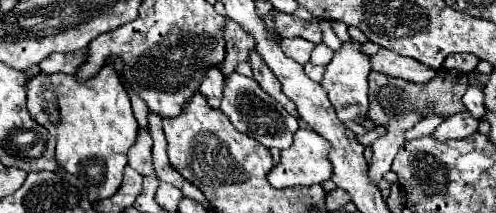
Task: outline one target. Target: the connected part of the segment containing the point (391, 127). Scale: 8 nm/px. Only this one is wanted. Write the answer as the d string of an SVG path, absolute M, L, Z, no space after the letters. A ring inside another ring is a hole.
M405 111L399 115L399 119L393 119L387 125L387 135L379 137L371 149L373 149L373 163L369 165L369 177L377 185L383 175L391 169L391 163L399 151L399 147L405 143L403 133L411 129L417 121L421 121L427 113L417 113L417 111Z

